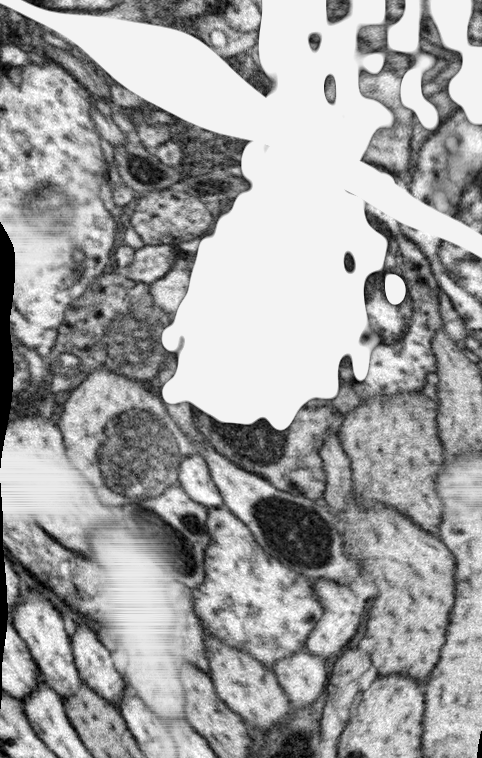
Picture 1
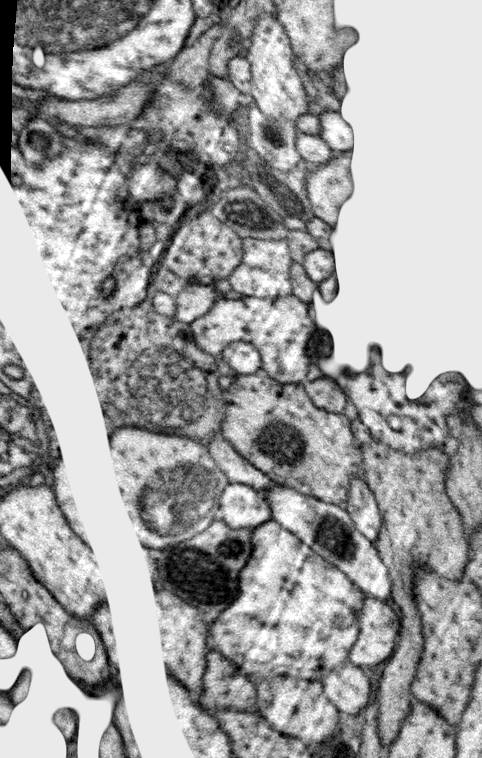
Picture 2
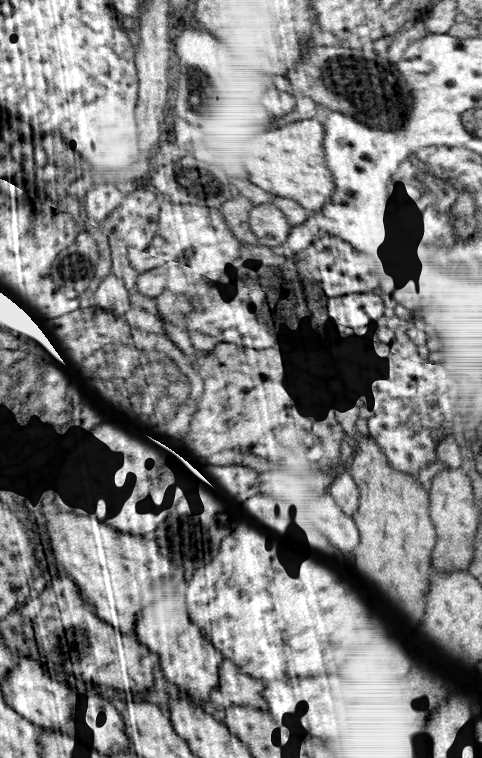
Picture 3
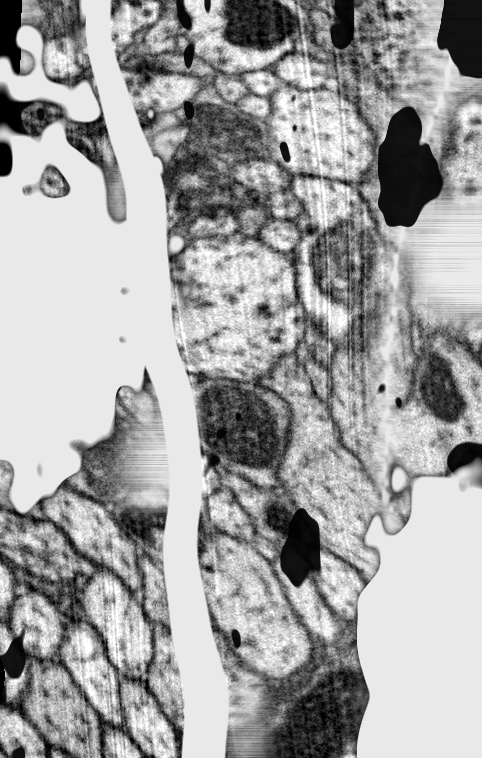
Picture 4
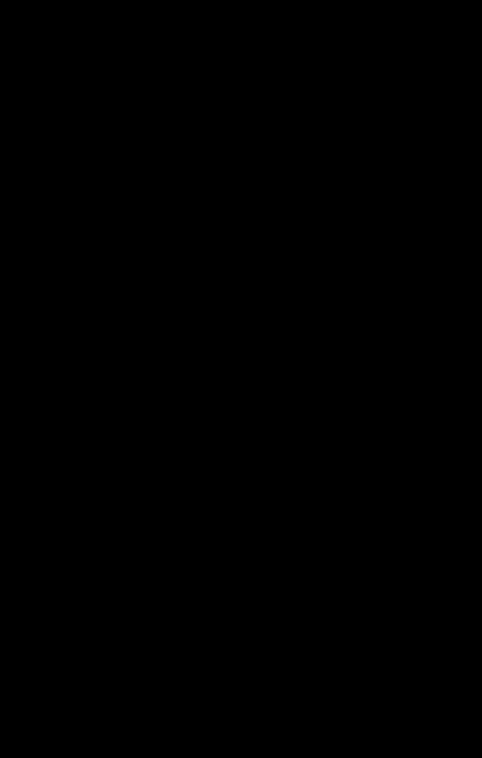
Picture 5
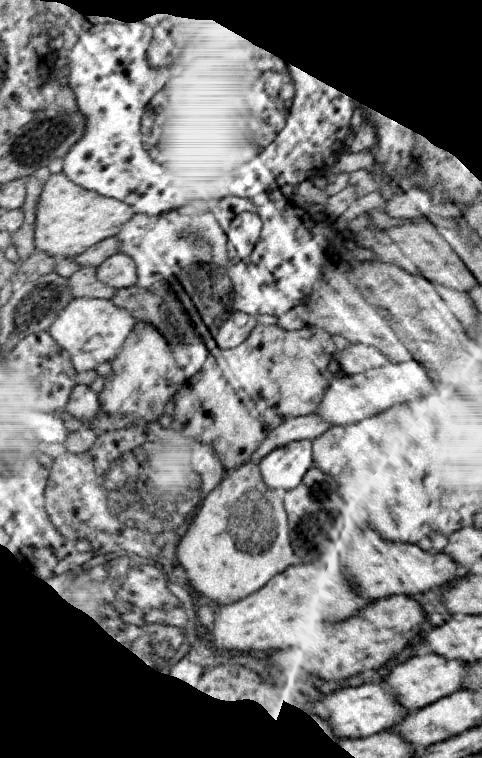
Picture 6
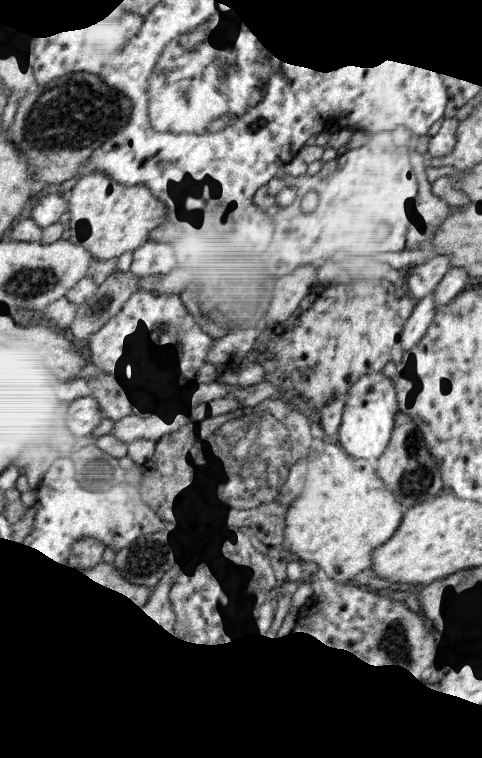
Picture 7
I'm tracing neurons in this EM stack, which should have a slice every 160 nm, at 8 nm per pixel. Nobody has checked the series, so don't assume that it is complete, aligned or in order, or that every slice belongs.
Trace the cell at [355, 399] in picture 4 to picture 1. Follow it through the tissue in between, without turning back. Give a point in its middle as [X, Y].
[394, 441]

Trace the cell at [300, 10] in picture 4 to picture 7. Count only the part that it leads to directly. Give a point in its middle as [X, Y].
[22, 274]

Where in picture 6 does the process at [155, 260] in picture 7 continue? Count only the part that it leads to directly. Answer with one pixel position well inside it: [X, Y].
[117, 271]

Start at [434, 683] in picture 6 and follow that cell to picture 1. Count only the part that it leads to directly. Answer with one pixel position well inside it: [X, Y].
[42, 626]

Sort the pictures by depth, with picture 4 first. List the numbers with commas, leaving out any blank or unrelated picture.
4, 1, 2, 6, 3, 7

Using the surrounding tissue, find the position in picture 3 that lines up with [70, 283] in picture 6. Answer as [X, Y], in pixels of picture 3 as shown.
[218, 192]

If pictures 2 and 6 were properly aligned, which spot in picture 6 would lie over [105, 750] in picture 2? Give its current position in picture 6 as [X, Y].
[463, 644]

